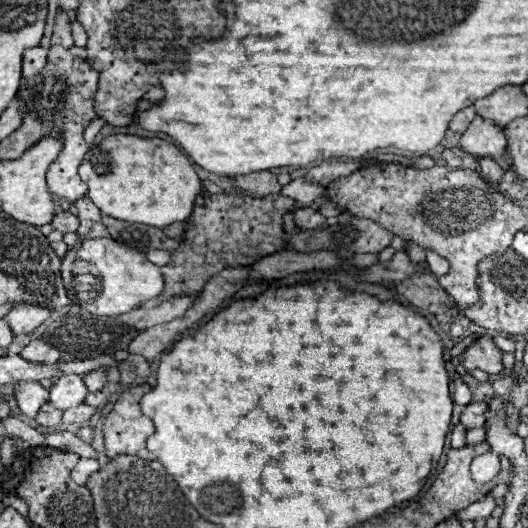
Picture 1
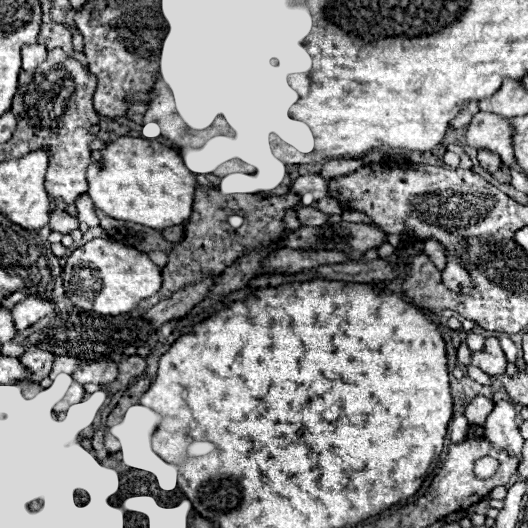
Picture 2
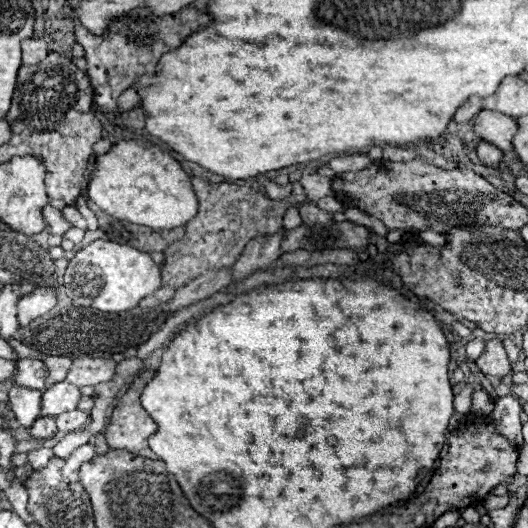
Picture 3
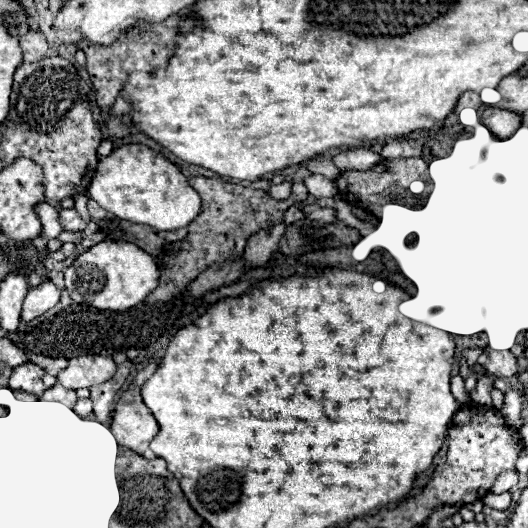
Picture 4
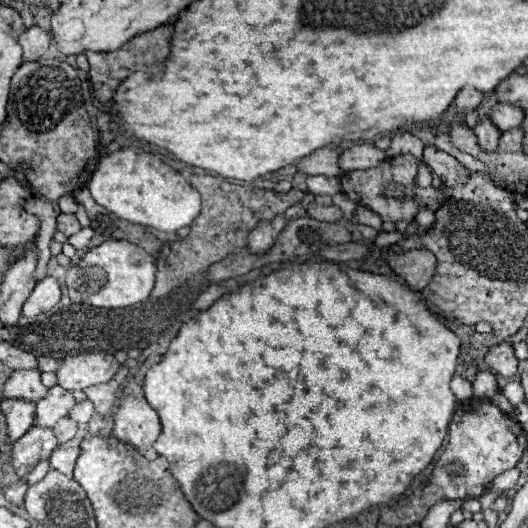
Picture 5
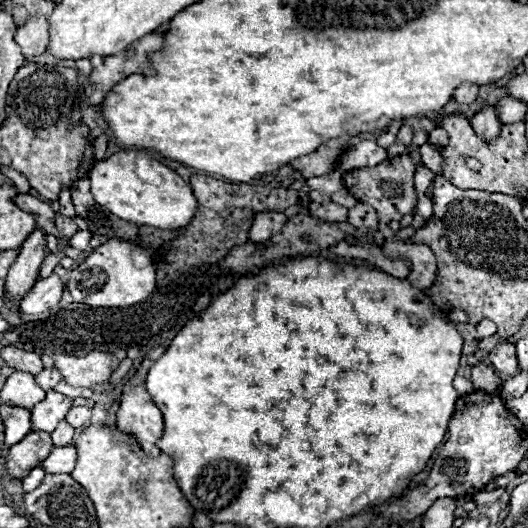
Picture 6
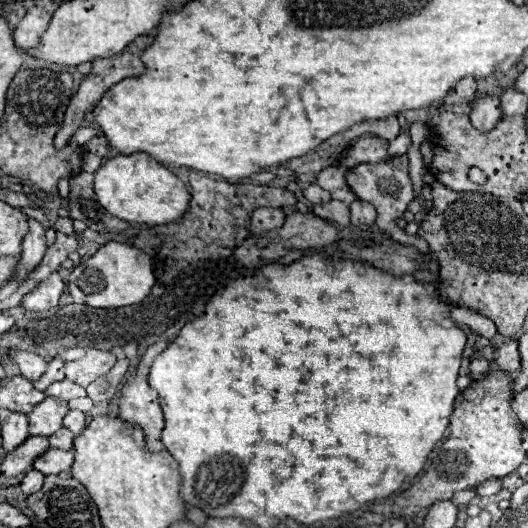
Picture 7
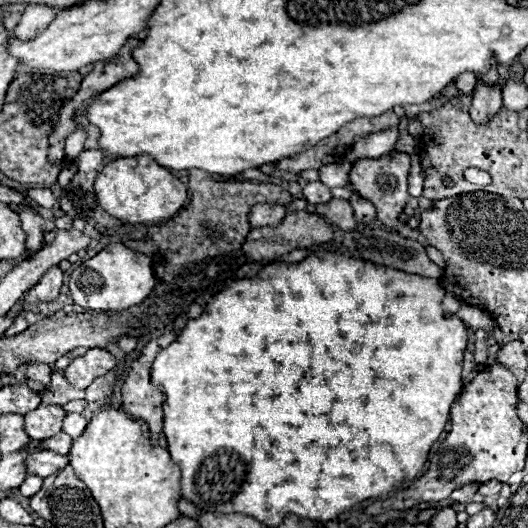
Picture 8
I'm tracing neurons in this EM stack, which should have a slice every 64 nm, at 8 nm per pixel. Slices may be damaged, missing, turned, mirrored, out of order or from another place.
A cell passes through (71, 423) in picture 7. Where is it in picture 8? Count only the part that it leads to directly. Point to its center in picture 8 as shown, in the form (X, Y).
(74, 425)

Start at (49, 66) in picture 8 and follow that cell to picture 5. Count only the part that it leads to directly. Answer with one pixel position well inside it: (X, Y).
(106, 16)

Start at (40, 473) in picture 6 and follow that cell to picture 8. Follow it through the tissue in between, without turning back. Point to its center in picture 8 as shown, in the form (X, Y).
(30, 487)

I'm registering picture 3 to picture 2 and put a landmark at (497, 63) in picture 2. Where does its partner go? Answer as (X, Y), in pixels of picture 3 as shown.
(497, 63)

